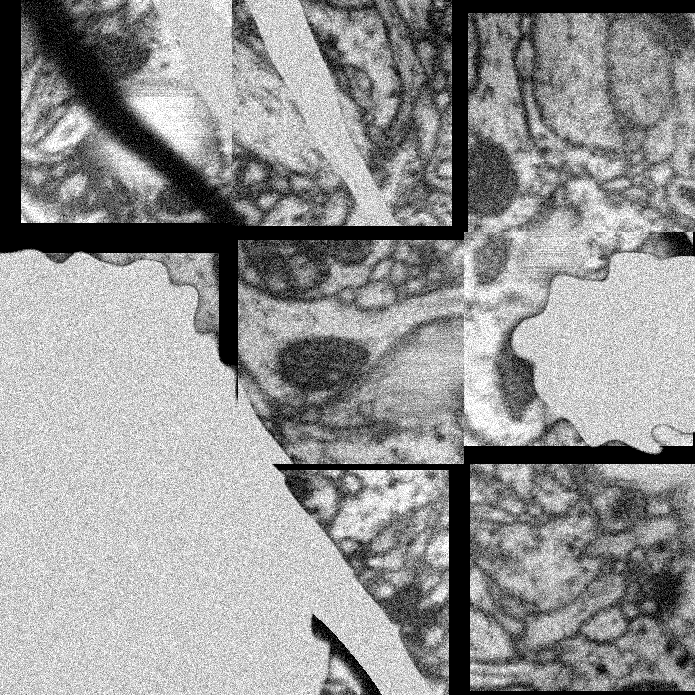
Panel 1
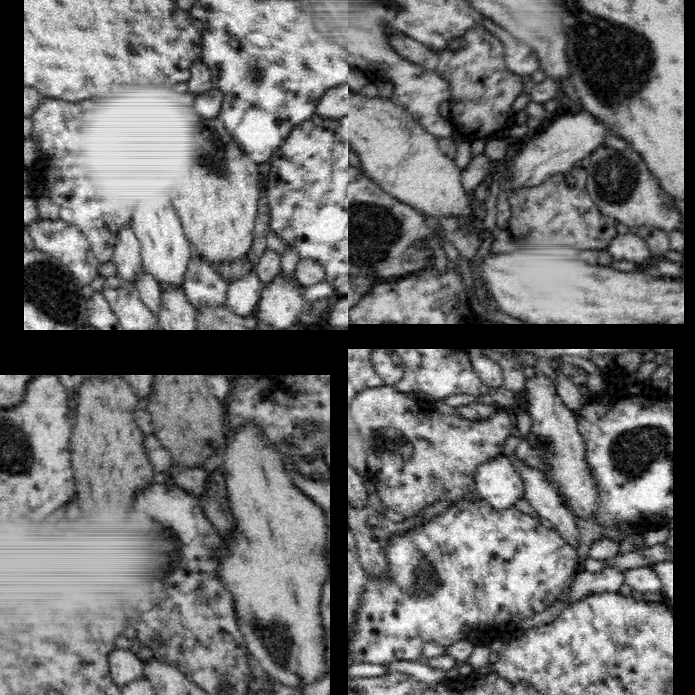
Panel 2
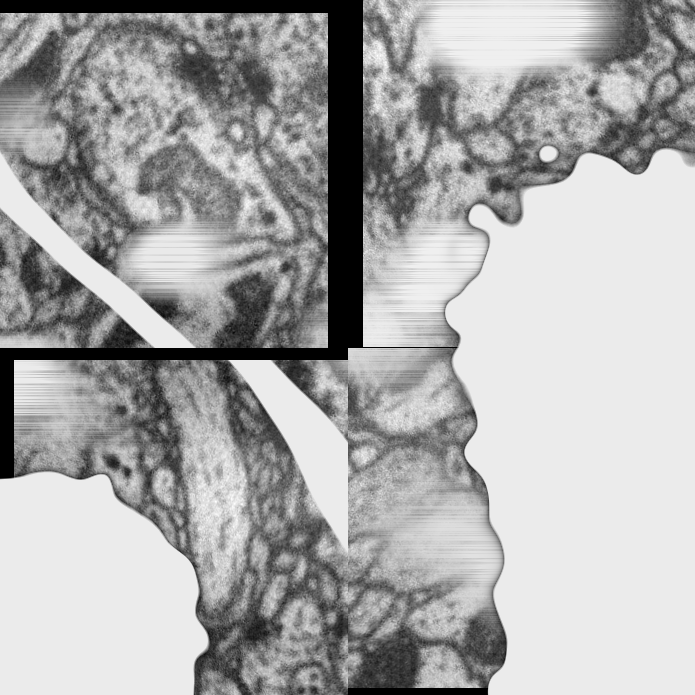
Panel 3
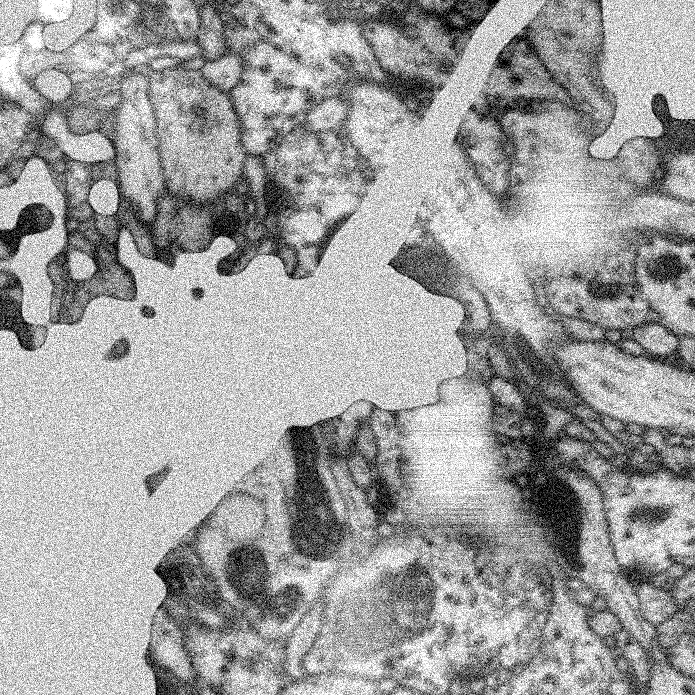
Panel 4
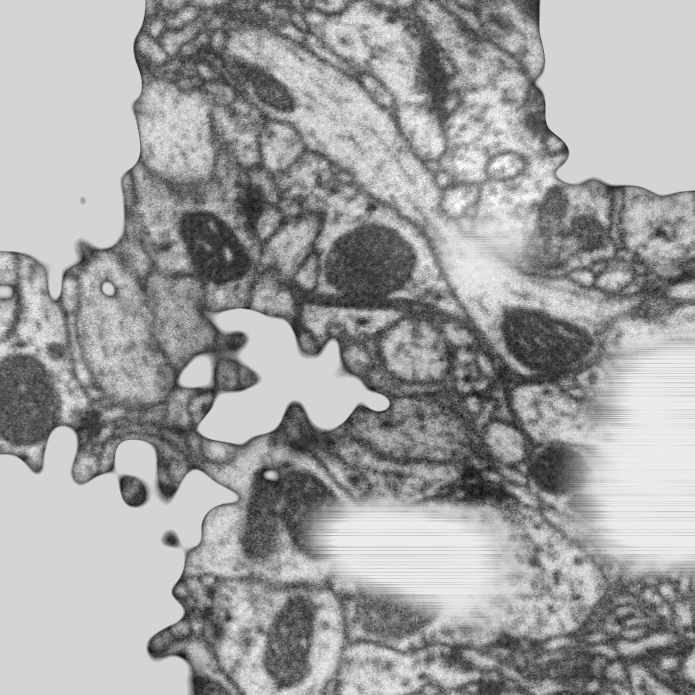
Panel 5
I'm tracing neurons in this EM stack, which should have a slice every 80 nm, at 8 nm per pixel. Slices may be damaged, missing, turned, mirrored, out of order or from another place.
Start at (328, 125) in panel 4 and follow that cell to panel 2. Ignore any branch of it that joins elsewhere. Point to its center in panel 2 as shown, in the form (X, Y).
(338, 103)

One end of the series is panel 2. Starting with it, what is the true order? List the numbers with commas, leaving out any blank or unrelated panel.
2, 3, 4, 5, 1

